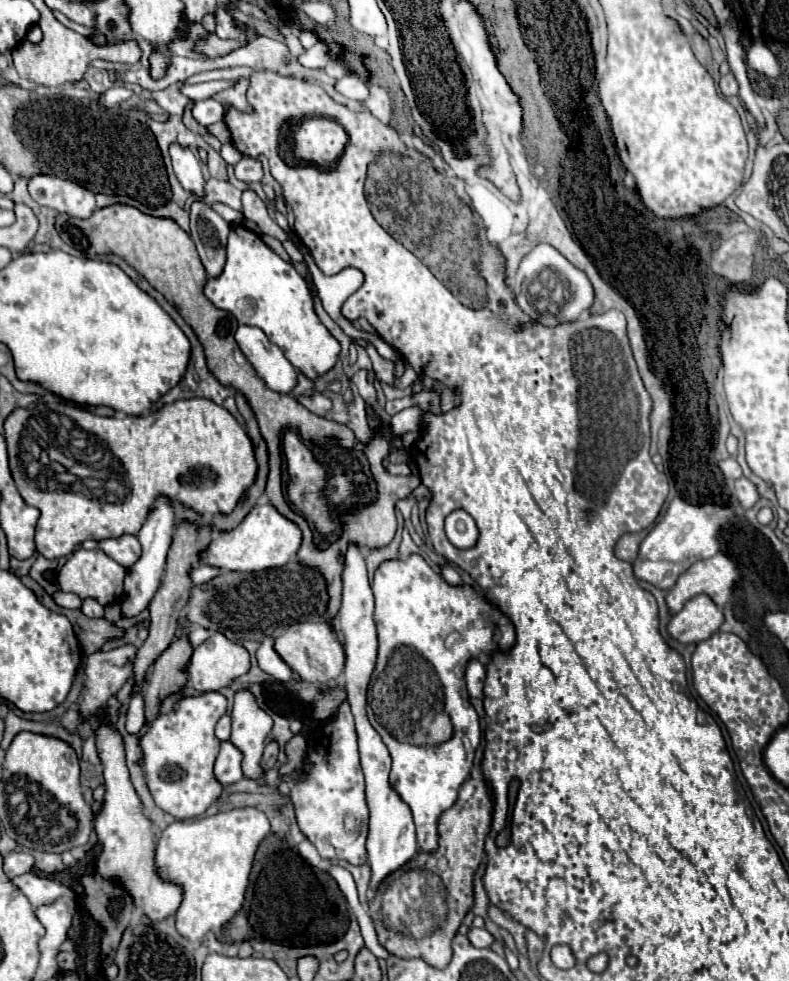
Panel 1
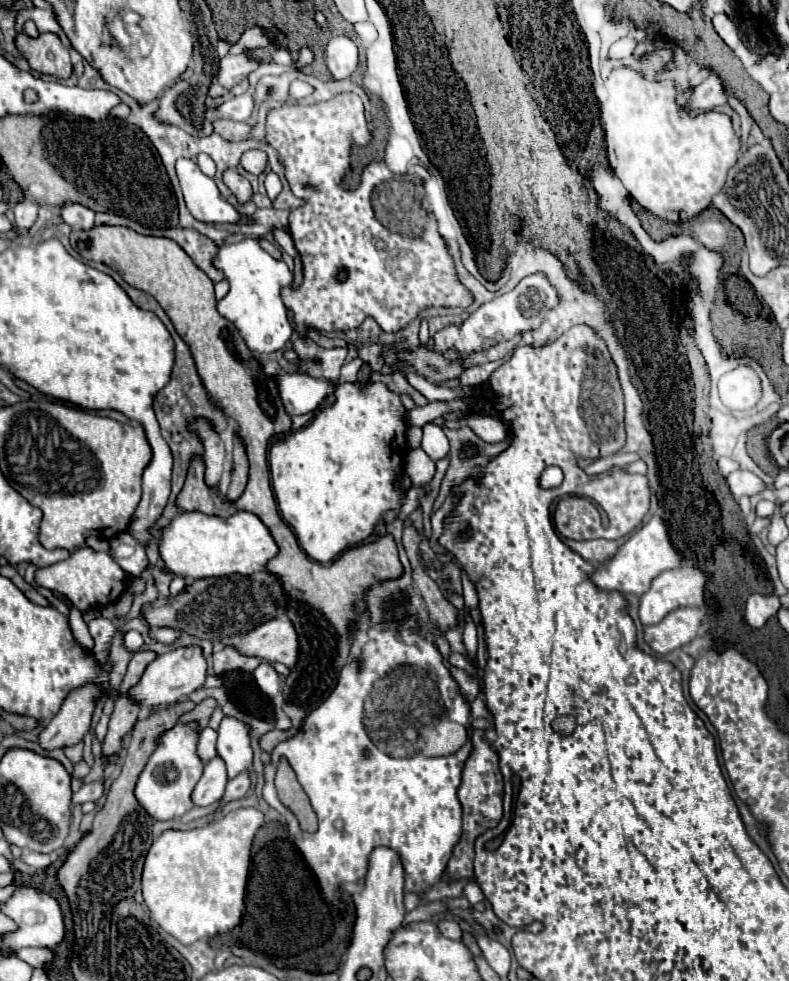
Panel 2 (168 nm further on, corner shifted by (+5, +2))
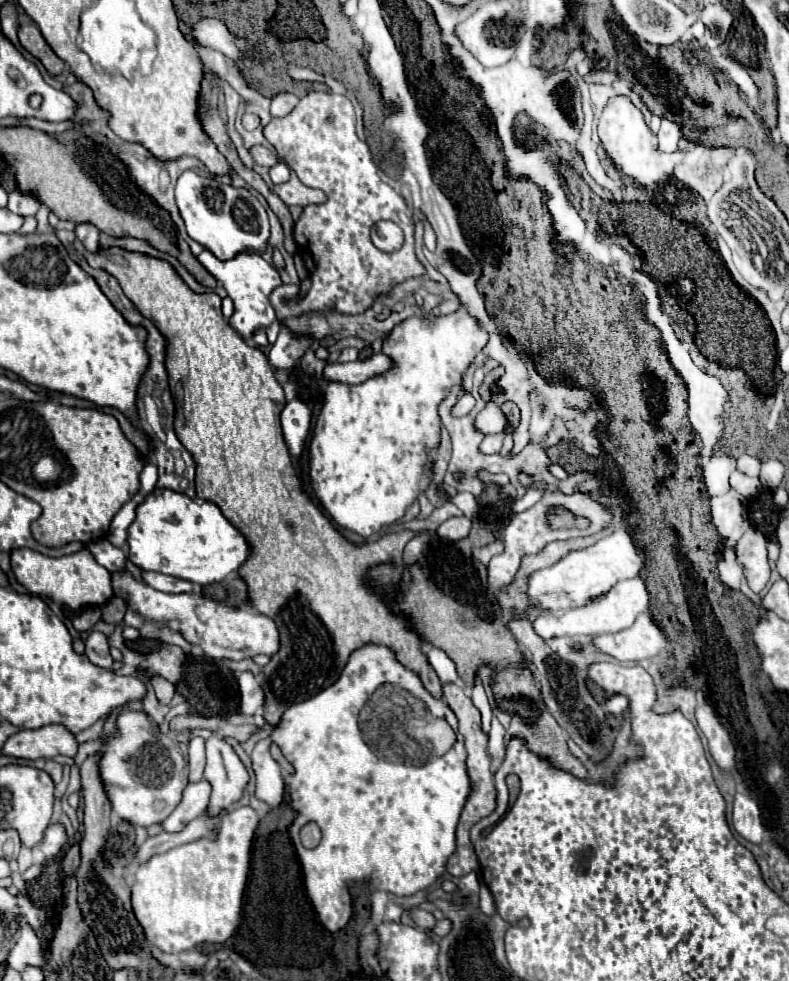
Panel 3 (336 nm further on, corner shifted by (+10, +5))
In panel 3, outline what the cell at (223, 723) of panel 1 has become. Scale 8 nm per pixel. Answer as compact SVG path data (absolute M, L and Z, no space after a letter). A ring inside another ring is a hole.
M195 737L189 741L189 781L197 783L203 779L205 769L205 741L201 737Z

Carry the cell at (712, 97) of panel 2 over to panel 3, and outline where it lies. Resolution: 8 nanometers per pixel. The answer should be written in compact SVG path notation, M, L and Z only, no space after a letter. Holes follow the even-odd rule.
M661 121L661 129L657 133L659 139L659 149L661 151L675 151L677 149L677 141L681 139L681 127L677 123L671 121Z

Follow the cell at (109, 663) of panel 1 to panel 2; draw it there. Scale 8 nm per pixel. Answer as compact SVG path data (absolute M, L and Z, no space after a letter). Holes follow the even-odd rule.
M84 684L80 688L74 688L64 700L60 712L40 734L40 746L46 750L54 750L78 744L90 730L100 692L100 684Z

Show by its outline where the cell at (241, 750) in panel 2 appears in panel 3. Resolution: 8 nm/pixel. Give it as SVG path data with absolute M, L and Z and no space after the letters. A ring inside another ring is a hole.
M213 735L207 741L207 767L203 775L211 783L209 815L219 817L221 811L231 809L245 793L249 783L249 773L233 747Z

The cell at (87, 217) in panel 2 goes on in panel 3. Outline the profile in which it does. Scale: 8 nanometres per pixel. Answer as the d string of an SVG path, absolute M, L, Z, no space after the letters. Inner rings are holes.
M77 225L75 227L77 239L85 245L85 249L89 249L91 253L97 253L101 243L99 243L99 229L95 225Z

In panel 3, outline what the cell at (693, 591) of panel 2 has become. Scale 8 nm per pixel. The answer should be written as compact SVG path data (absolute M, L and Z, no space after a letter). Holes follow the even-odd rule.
M633 577L633 579L617 583L615 587L611 587L609 593L591 599L583 607L569 609L569 611L565 611L561 615L557 615L557 613L541 613L533 621L533 631L541 639L579 637L579 635L597 635L597 633L617 633L617 631L623 631L629 625L633 625L635 617L645 613L649 609L649 605L651 605L651 599L649 599L649 593L645 589L643 579L641 577Z

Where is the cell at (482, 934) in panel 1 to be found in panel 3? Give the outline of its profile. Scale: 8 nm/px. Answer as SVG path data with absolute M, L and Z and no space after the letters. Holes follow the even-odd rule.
M421 907L409 909L409 917L411 917L411 921L413 921L419 929L425 929L425 931L435 925L435 917L433 917L429 911L421 909Z

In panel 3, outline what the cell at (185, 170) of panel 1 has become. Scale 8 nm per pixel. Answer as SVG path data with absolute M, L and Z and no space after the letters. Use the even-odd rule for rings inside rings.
M185 171L177 179L175 199L179 213L185 221L187 235L193 241L201 243L217 259L229 261L239 253L249 251L263 255L267 251L267 241L271 237L267 211L251 191L227 183L227 193L225 193L221 187L217 187L217 183L211 185L211 179L205 179L195 171Z

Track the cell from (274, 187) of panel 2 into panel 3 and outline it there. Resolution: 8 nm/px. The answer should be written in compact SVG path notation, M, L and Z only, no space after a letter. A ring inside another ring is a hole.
M281 161L271 167L271 179L273 179L273 183L285 183L285 181L289 181L289 175L291 175L289 167L285 163L281 163Z

